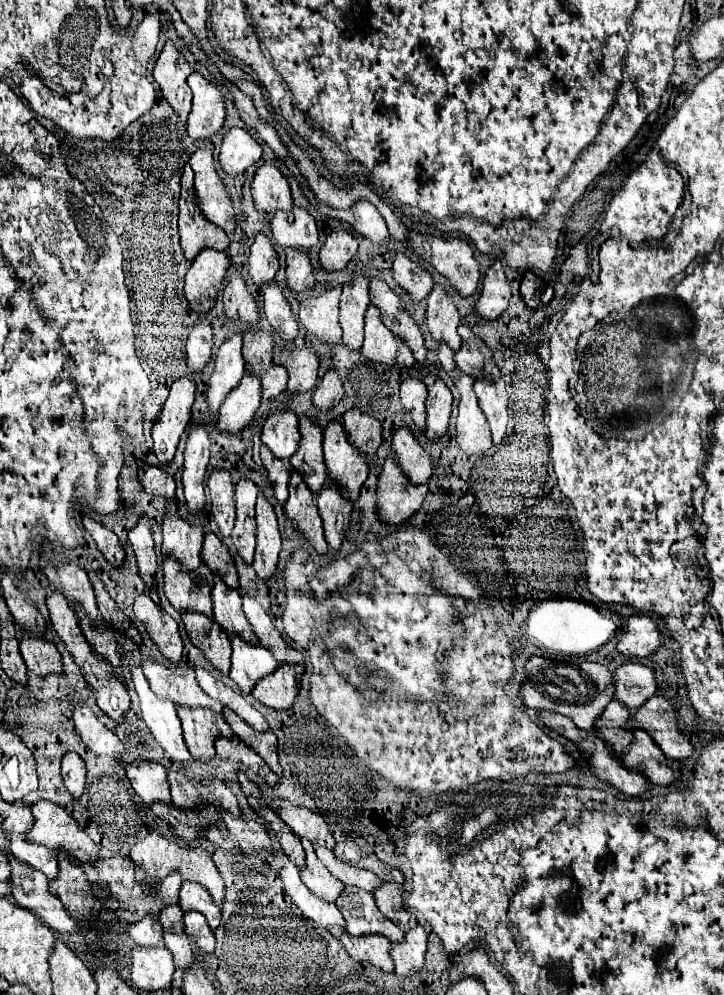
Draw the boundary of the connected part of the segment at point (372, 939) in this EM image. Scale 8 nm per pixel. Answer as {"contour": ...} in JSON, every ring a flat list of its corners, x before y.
{"contour":[[331,929,333,937,339,939,339,943,345,947,345,951,359,963,369,963,385,973,393,973,391,963,391,941,383,935,365,935,365,937,351,937,341,929]]}

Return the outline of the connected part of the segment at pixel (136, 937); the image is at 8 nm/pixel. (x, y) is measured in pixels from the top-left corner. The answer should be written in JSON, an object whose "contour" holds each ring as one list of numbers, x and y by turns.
{"contour":[[145,915,141,921,137,921,133,925,121,923,121,927,137,945,143,945,143,947,163,945,163,927,151,915]]}

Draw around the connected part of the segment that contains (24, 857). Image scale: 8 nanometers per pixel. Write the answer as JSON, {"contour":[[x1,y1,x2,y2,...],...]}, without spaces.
{"contour":[[23,833,23,835,11,835,11,851,15,851,15,855,21,861,25,861,25,863,33,865,35,869,43,871,49,877,49,881,55,879,57,867,59,867,57,865,57,853,51,851,51,849,47,849,47,847,27,843,25,837,27,837,27,833]]}

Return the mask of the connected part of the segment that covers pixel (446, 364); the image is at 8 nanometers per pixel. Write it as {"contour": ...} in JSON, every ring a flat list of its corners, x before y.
{"contour":[[447,345,439,347,439,361,443,365,443,371,451,377,455,387,459,389,461,401,459,401,459,415,455,423,455,439,459,447,469,453,485,453,491,447,491,431,489,423,477,403,473,383,475,379,471,375,463,375,459,367,453,361,453,351]]}

